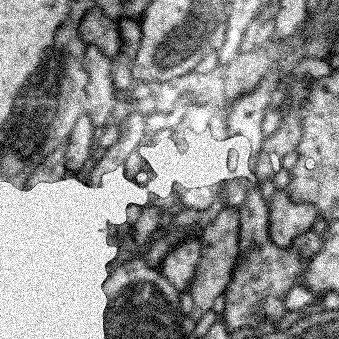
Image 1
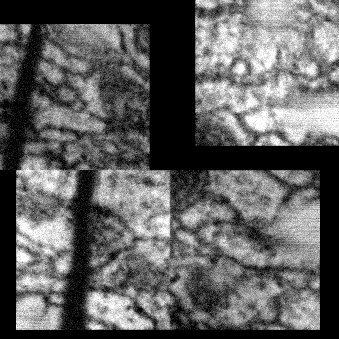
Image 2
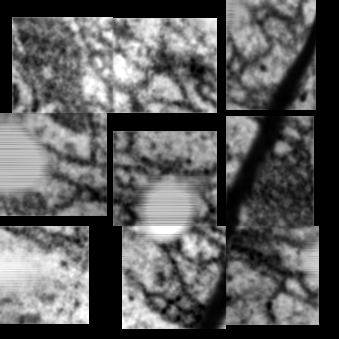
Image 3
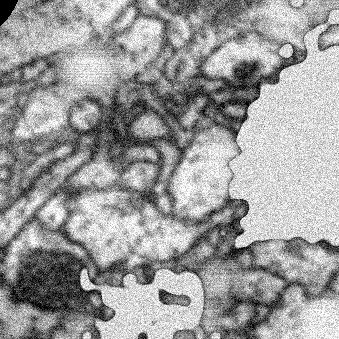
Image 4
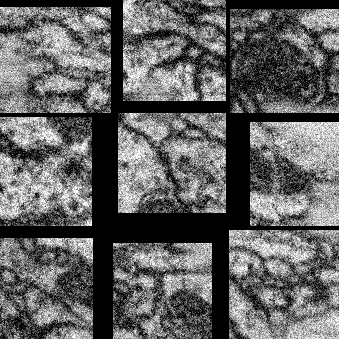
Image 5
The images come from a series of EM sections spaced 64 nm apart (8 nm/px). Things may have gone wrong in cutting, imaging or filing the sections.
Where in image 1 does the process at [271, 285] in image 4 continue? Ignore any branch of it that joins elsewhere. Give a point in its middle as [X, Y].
[288, 218]

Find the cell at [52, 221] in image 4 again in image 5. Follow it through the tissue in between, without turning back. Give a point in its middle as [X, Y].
[241, 264]

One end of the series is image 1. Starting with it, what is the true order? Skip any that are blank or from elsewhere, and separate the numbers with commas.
1, 5, 2, 3, 4

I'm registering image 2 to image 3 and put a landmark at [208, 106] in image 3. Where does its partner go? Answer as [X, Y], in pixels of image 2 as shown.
[0, 117]

